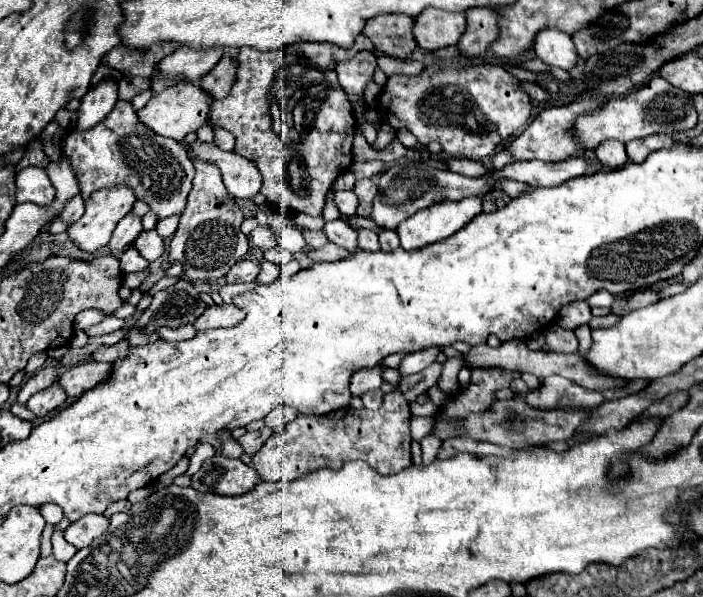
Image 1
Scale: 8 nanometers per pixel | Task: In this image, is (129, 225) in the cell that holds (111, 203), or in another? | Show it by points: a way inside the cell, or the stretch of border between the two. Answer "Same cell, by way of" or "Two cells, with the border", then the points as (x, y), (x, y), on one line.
Two cells, with the border (109, 245), (118, 222), (124, 216), (131, 213)

